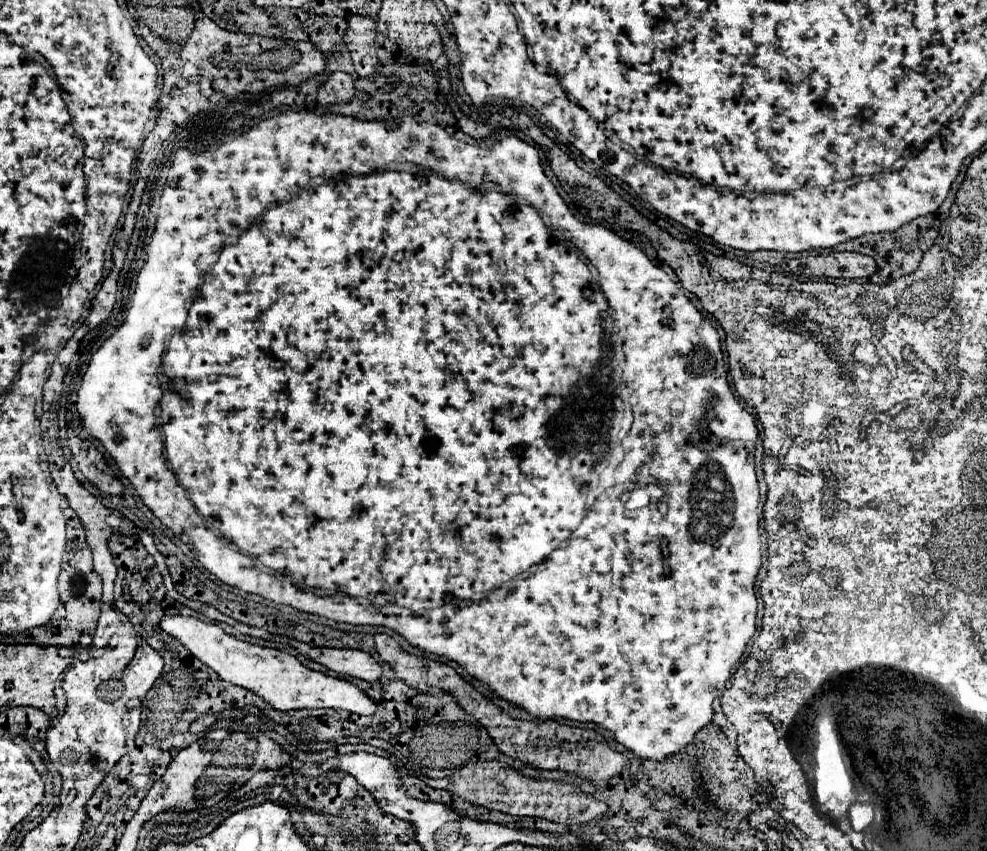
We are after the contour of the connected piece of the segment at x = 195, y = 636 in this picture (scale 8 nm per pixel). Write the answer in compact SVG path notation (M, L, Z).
M164 615L164 619L160 621L160 629L176 637L196 659L200 659L210 669L214 669L220 675L220 679L230 681L234 685L242 685L258 693L274 709L290 711L290 709L306 709L306 707L310 709L332 707L332 709L344 709L344 711L358 713L358 715L374 715L376 711L380 711L380 703L370 699L370 695L366 695L354 683L340 679L340 677L326 675L322 671L308 669L288 651L240 641L224 633L222 627L216 623L204 623L198 617Z

